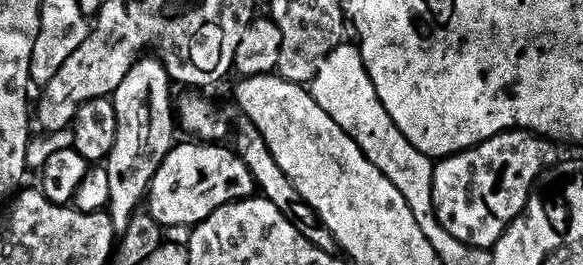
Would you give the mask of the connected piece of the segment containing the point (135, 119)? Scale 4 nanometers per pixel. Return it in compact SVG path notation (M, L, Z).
M144 56L134 64L111 97L116 107L116 143L104 167L108 182L111 183L106 212L115 235L121 236L127 232L131 219L139 211L140 202L143 203L149 193L152 178L176 142L176 112L171 89L170 75L161 60L154 56Z

